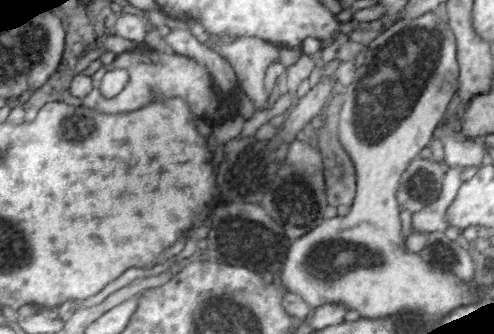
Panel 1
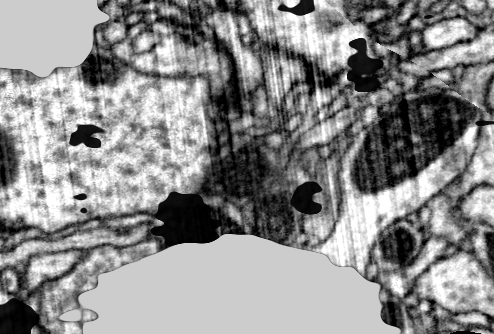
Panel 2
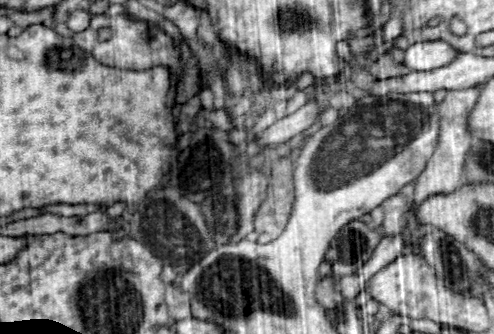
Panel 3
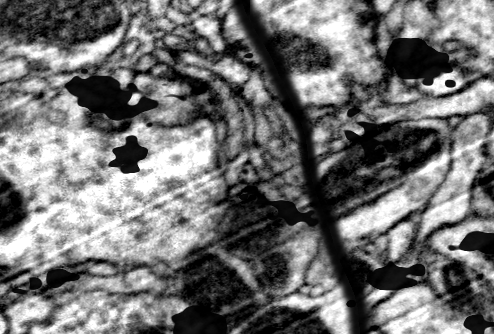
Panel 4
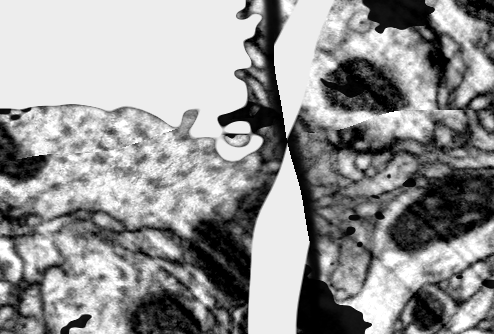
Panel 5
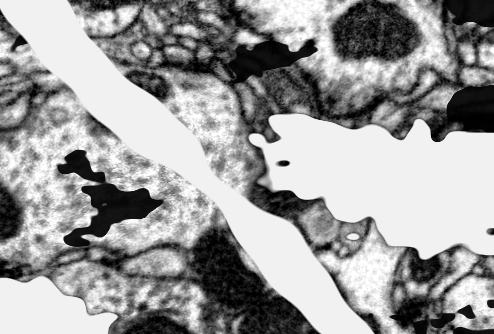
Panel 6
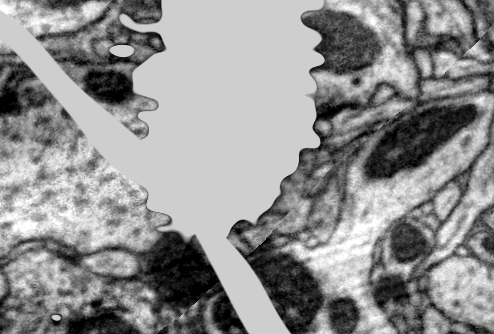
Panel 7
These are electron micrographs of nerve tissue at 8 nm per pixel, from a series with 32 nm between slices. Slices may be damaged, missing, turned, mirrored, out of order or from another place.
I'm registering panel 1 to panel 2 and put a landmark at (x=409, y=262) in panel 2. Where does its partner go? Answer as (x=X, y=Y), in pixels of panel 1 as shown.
(x=438, y=196)

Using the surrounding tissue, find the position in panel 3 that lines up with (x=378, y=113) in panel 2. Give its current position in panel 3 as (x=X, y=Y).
(x=335, y=114)

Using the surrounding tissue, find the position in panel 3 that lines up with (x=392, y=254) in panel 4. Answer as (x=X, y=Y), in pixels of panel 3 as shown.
(x=388, y=225)

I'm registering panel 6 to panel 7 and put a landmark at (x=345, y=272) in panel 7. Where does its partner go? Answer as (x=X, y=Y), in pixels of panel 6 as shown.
(x=370, y=289)

